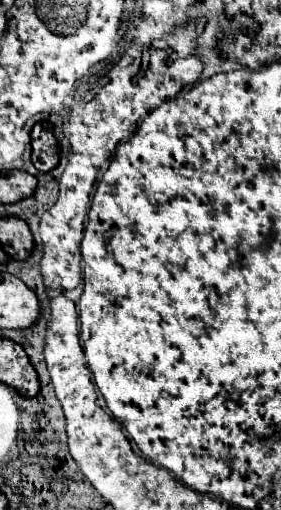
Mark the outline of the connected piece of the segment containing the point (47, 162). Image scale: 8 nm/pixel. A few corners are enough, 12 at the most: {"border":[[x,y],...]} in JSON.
{"border":[[37,123],[31,131],[31,161],[37,171],[59,163],[51,129]]}

